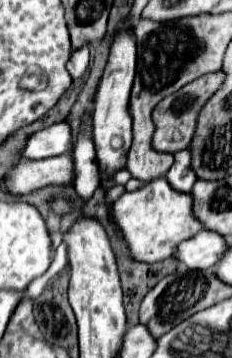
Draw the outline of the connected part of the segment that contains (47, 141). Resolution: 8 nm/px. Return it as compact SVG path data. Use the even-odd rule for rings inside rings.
M60 122L52 124L48 128L42 128L34 132L24 148L18 152L18 156L24 156L26 160L42 160L42 158L52 158L68 152L72 148L72 134L70 128Z

